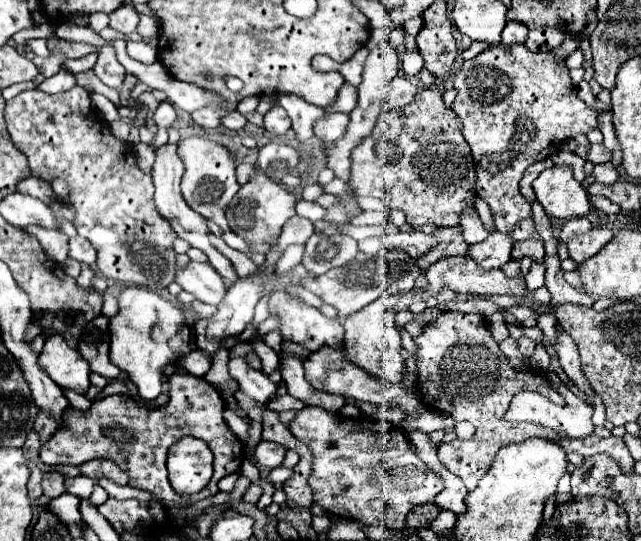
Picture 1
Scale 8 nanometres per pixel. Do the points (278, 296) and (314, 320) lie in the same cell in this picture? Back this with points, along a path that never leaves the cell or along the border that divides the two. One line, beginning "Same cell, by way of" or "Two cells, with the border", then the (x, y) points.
Same cell, by way of (294, 312)

